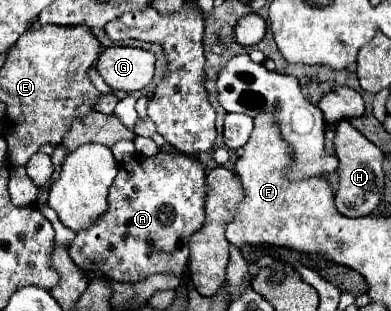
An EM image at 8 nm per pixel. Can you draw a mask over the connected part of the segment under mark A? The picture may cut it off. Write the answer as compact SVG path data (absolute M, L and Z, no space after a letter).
M159 151L153 157L137 155L133 161L121 165L109 189L109 213L105 213L105 217L101 217L97 225L85 229L85 233L75 235L69 247L71 259L83 271L99 269L115 281L127 283L145 281L155 273L181 275L189 259L189 237L205 223L205 197L209 191L205 177L205 165L191 155L165 151Z

